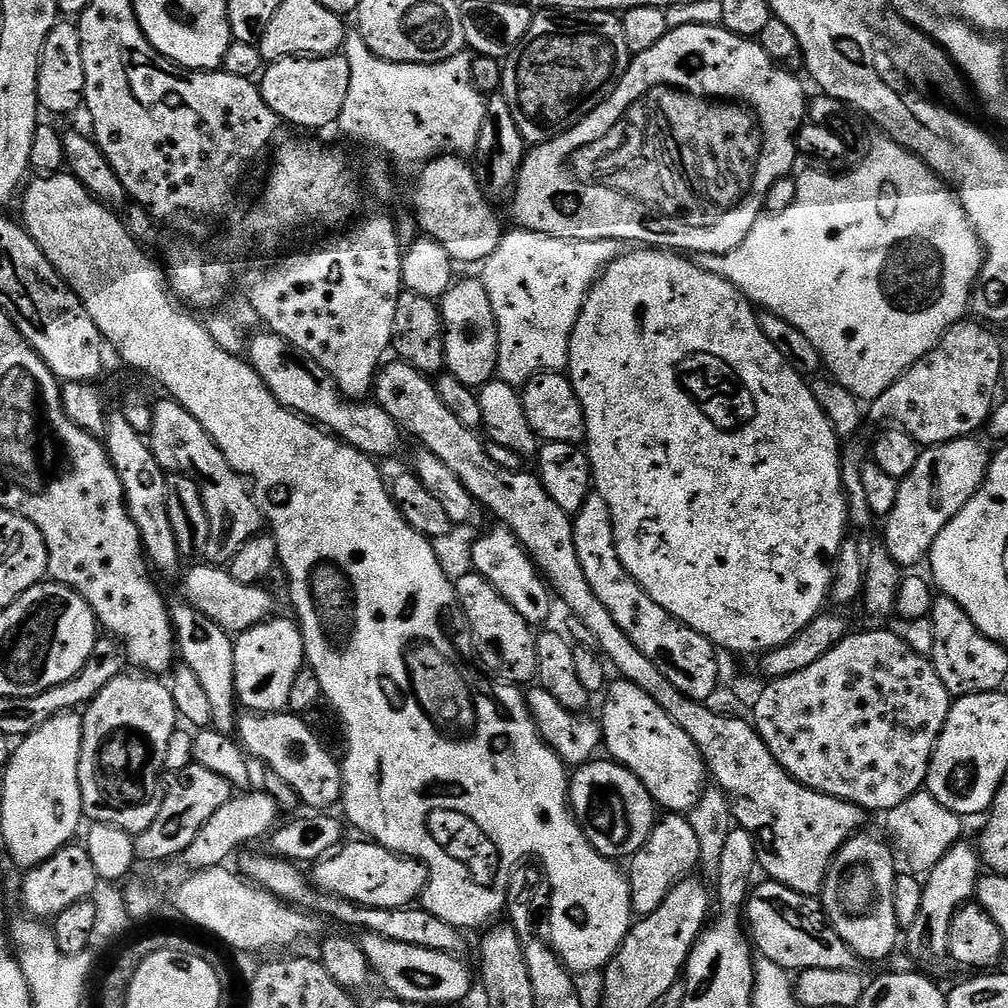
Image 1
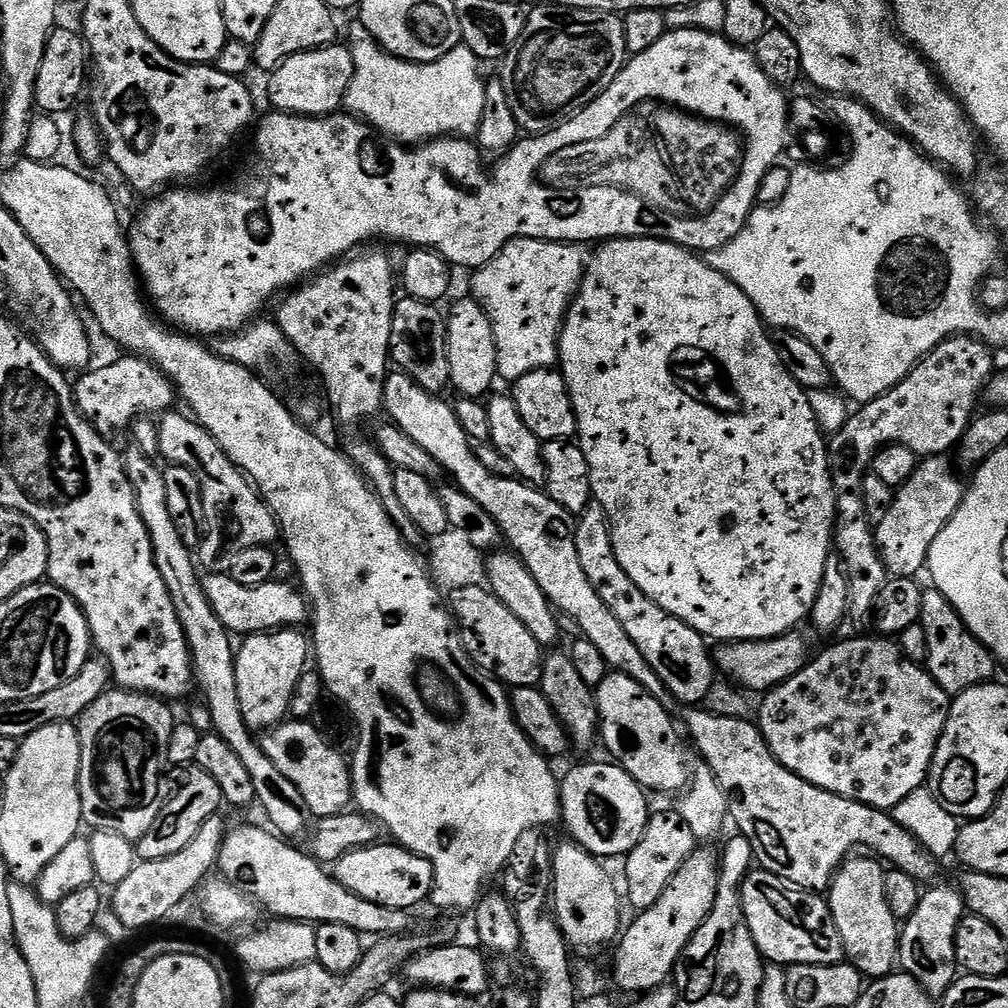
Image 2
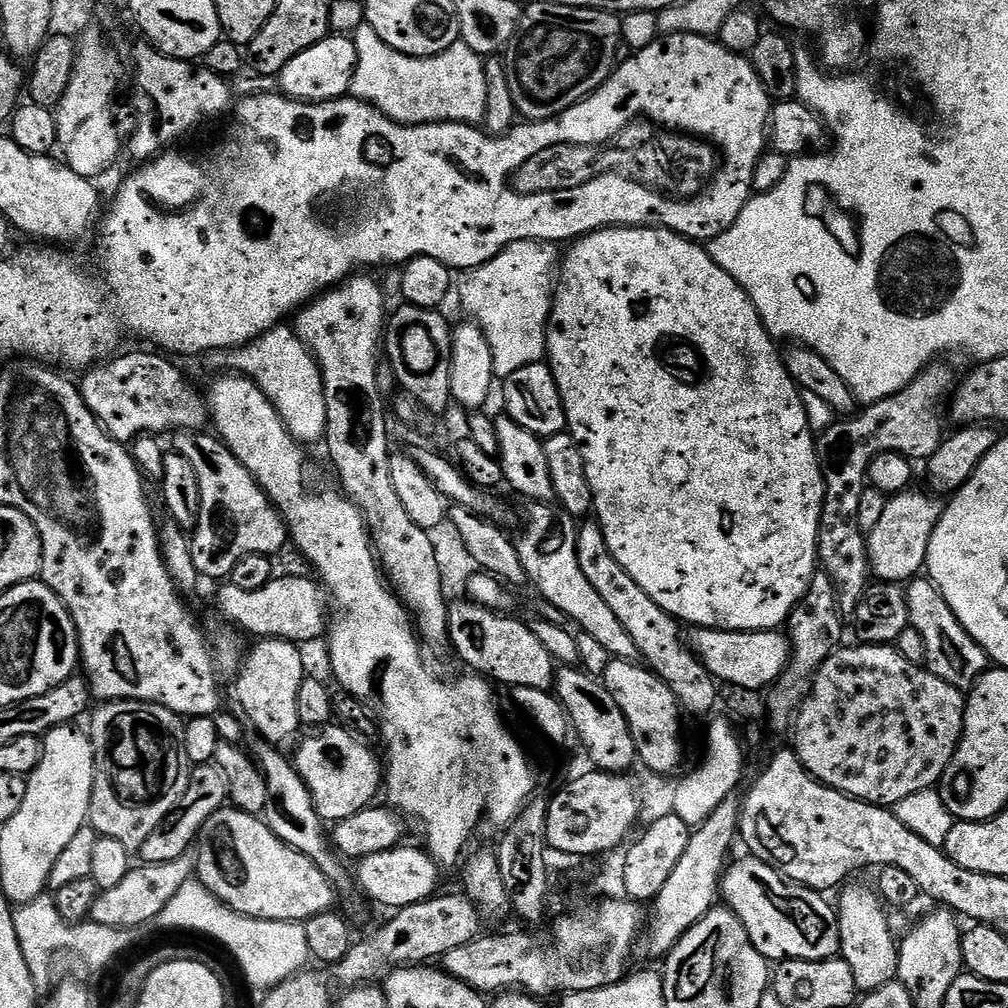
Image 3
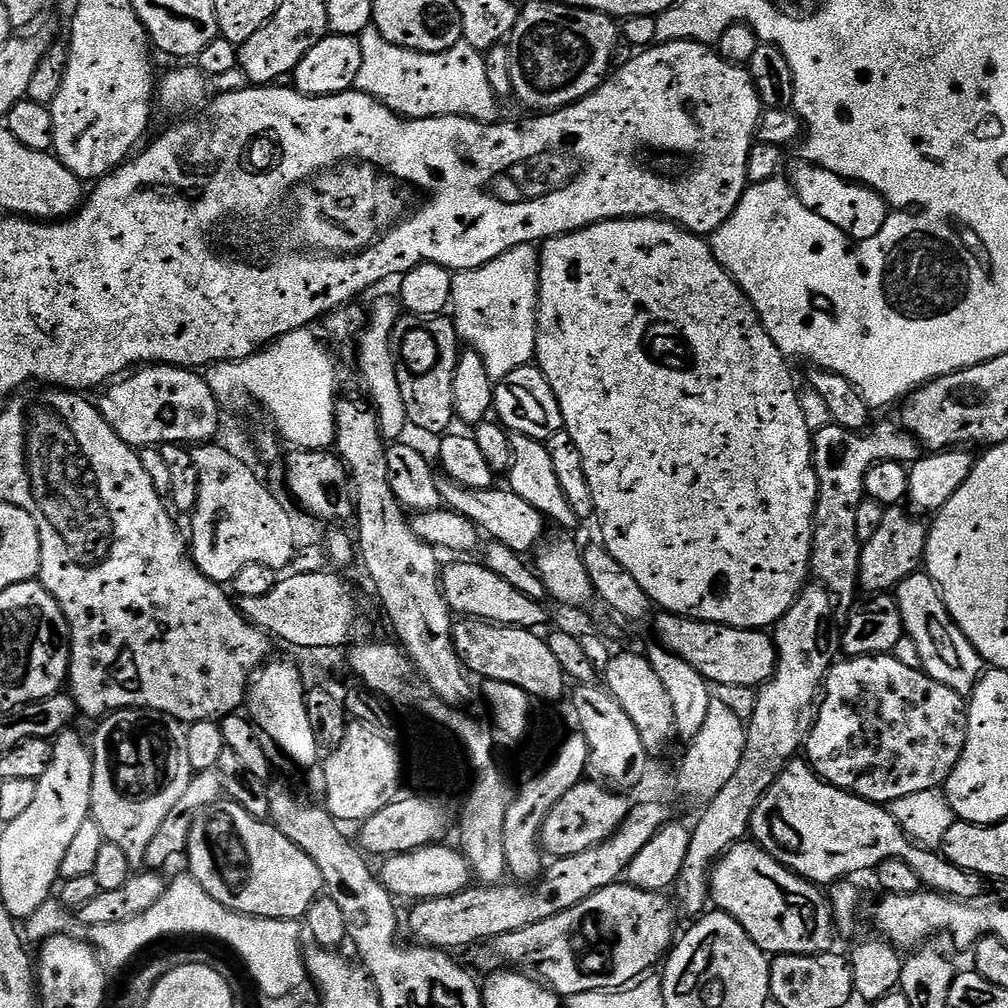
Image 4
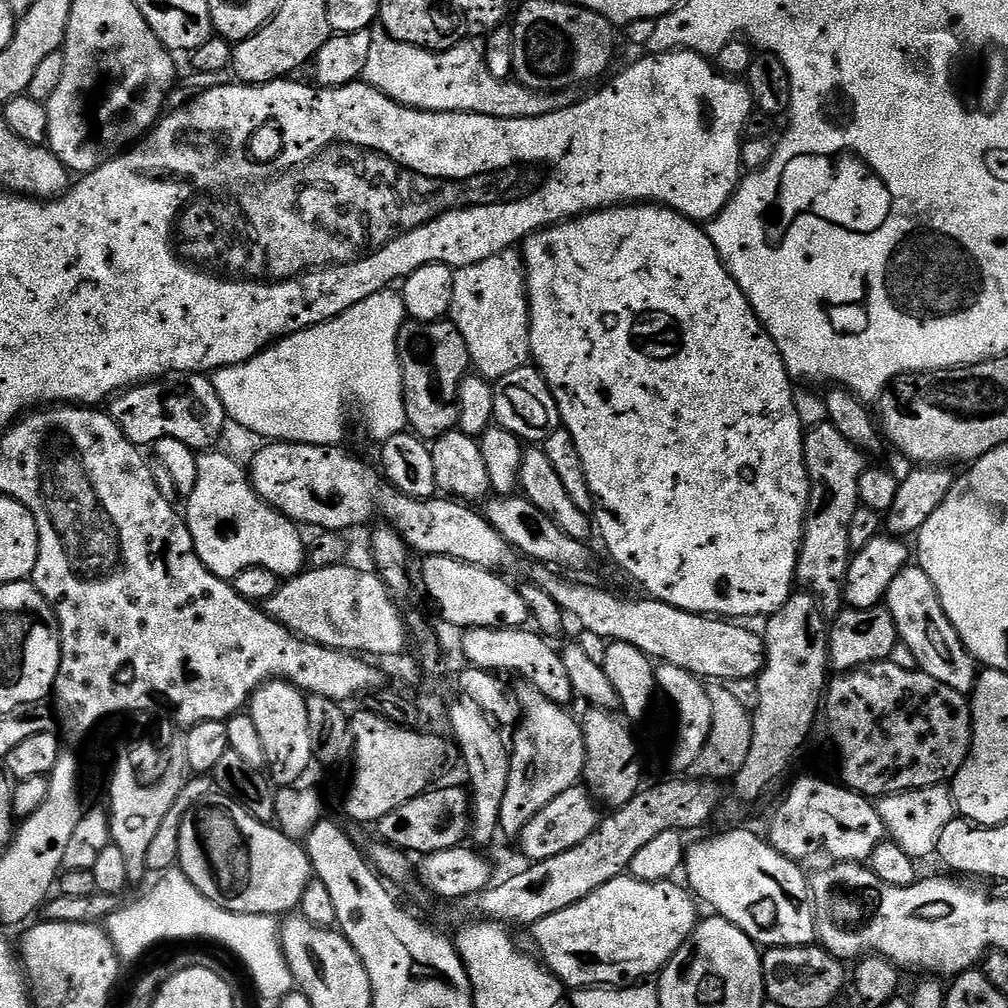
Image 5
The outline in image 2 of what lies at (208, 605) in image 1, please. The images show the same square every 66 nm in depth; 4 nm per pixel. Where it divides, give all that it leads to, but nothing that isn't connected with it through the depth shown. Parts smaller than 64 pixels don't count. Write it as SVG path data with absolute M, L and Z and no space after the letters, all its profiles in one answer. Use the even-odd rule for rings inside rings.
M208 574L203 577L202 583L206 598L210 602L214 614L218 614L222 626L227 628L229 633L235 634L237 637L240 635L240 638L255 636L257 632L299 629L301 627L300 623L303 620L305 623L310 612L299 587L292 585L291 588L288 584L279 584L279 579L276 578L262 586L242 586L239 582L234 582L234 578L230 578L226 574Z

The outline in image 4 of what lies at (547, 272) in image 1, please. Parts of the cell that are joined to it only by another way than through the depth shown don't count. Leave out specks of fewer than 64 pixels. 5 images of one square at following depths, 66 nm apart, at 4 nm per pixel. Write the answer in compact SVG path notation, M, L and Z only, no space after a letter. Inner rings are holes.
M523 244L522 246L514 246L510 250L506 250L502 254L498 254L498 258L494 258L490 262L486 262L477 268L471 268L465 272L457 272L452 277L452 303L450 305L450 315L452 323L456 326L456 332L460 335L461 341L471 351L476 352L482 358L482 362L486 365L486 374L490 374L493 382L506 378L506 374L514 374L514 370L519 368L527 368L536 359L536 313L540 311L540 254L533 245Z

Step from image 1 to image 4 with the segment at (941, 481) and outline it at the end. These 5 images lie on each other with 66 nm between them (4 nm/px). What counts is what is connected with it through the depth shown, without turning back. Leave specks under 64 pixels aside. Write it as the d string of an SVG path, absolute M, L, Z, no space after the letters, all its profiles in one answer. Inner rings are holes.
M900 506L889 507L882 526L878 526L874 538L863 541L860 549L858 584L863 591L865 588L868 594L891 593L906 577L914 574L923 565L928 528L920 521L923 519L917 518L907 511L904 513L904 510Z

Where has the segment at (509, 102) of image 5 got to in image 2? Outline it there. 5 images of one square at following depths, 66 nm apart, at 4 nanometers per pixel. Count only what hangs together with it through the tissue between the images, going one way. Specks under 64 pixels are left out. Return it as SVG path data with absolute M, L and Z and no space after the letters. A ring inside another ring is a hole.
M353 22L348 28L347 47L352 49L354 74L344 95L343 107L351 115L375 128L383 134L405 146L415 146L430 140L441 138L472 138L480 129L482 110L484 109L485 77L480 77L481 61L469 48L463 46L442 54L429 64L416 64L412 60L399 60L377 44L375 38L366 30L366 26Z

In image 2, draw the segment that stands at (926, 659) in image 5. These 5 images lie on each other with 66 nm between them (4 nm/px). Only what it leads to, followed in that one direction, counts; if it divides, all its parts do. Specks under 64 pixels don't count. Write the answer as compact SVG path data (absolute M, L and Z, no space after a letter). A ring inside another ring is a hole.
M938 591L924 592L921 600L920 622L922 630L926 630L926 646L928 659L926 667L935 680L950 694L959 694L979 684L987 684L998 669L997 661L986 645L976 639L973 632L964 627L962 618L954 610L954 606Z

